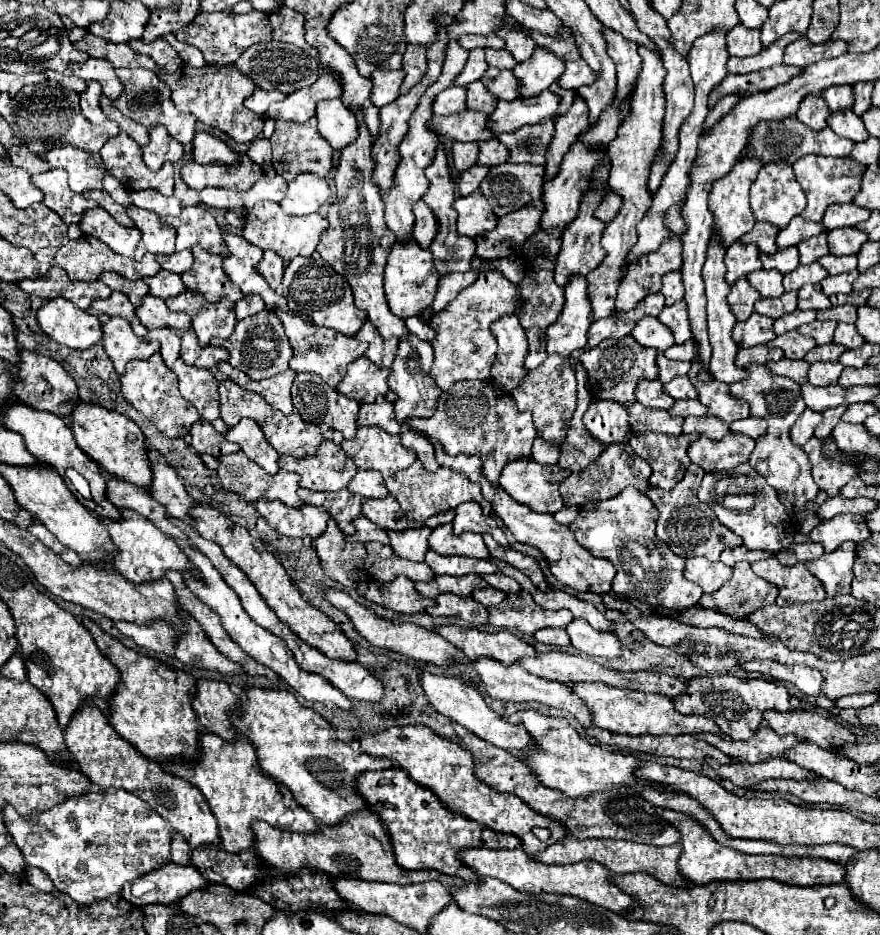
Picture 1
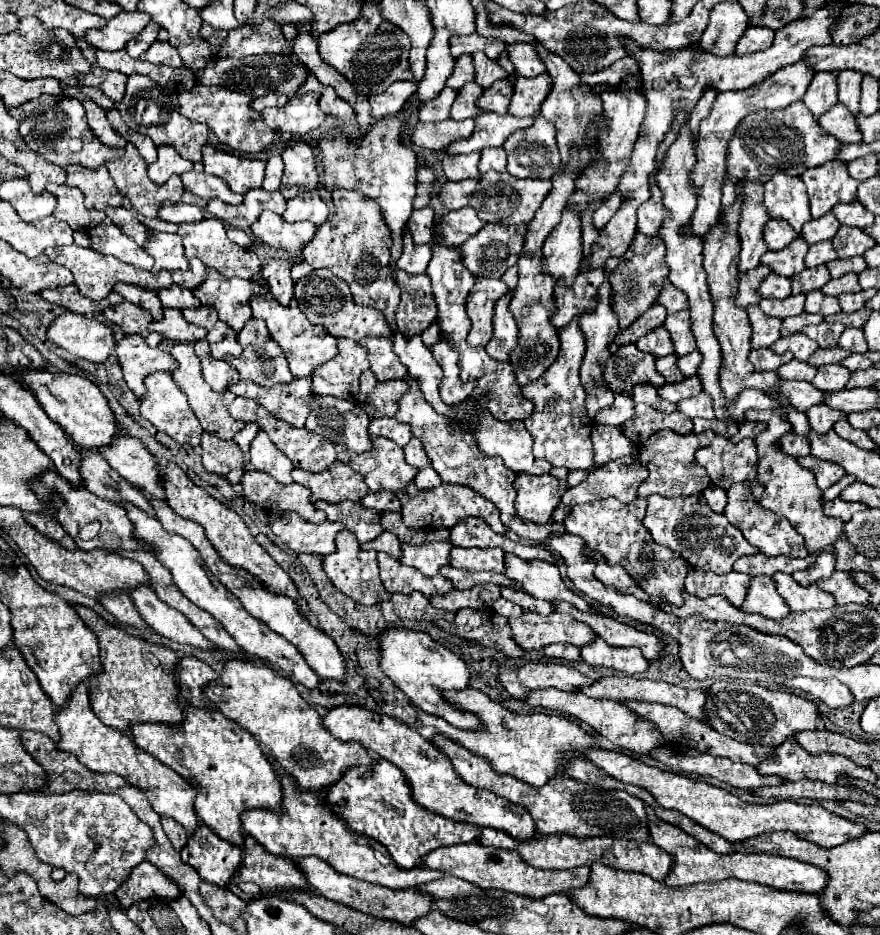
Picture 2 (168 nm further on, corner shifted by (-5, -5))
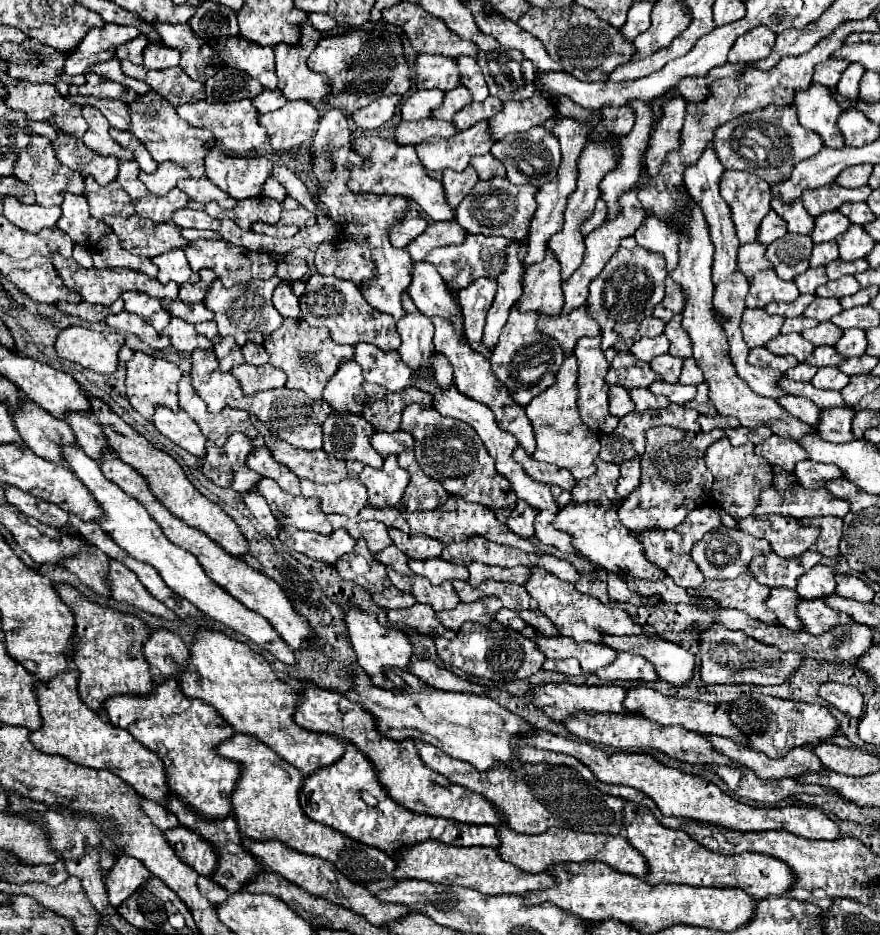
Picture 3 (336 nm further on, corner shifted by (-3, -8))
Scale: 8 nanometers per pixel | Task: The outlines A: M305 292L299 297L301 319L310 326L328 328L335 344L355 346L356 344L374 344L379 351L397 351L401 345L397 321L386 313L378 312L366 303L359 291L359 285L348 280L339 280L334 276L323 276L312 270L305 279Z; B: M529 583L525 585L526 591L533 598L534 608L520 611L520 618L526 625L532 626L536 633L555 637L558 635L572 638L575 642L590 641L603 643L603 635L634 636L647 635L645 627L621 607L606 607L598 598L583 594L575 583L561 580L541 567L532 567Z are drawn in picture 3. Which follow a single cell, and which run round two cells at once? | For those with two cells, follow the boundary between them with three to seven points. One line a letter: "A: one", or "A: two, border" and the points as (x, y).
A: one
B: two, border (535, 606), (556, 628), (559, 634)

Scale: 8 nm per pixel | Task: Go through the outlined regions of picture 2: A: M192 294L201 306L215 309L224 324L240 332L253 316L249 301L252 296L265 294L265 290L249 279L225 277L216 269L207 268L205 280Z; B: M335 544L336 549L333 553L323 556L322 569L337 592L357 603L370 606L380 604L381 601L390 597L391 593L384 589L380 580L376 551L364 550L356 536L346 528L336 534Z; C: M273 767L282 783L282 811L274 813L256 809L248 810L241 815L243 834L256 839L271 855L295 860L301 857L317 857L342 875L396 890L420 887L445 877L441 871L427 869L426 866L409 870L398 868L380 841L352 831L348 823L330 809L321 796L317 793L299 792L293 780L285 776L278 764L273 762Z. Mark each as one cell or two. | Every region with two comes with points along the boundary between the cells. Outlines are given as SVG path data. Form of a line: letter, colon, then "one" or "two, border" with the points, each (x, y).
A: one
B: one
C: one

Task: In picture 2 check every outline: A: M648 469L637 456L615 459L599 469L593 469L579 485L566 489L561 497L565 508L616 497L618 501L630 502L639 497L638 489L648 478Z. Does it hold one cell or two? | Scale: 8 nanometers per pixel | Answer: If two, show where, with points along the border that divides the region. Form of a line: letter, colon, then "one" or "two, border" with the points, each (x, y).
A: one

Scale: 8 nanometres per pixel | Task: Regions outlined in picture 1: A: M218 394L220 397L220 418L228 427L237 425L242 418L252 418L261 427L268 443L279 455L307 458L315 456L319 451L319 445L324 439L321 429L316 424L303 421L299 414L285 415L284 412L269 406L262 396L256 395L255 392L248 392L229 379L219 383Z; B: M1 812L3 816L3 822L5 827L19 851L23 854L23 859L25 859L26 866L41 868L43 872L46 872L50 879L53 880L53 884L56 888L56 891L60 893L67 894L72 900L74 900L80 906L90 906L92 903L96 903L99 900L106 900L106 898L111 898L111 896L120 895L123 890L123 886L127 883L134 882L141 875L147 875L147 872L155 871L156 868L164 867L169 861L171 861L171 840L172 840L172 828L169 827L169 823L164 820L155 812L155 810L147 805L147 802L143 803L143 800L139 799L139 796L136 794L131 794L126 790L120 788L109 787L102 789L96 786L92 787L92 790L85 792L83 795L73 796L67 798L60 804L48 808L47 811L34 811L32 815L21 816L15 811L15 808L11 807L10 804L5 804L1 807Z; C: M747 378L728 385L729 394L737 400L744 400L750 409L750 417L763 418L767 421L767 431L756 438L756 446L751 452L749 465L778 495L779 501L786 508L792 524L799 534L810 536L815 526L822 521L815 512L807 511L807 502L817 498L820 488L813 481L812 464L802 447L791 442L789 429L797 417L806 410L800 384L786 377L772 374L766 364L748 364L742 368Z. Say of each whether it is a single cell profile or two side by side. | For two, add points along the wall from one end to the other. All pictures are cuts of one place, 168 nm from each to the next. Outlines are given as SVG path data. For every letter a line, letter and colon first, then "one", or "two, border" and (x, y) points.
A: one
B: one
C: one

